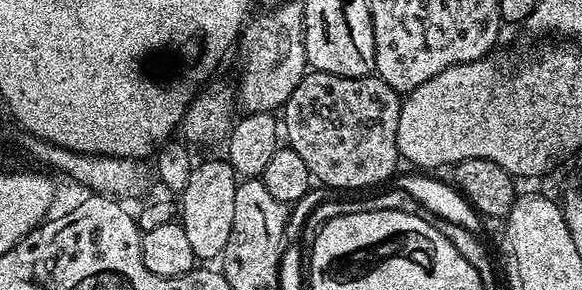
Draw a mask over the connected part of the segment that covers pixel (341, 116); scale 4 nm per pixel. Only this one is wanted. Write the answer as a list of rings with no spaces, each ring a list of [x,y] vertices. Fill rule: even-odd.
[[[309,71],[304,74],[301,83],[293,89],[293,94],[283,106],[281,125],[284,136],[285,133],[287,135],[288,146],[297,151],[318,184],[329,189],[361,189],[394,176],[393,171],[400,160],[397,126],[401,105],[400,94],[378,75],[347,77]]]

